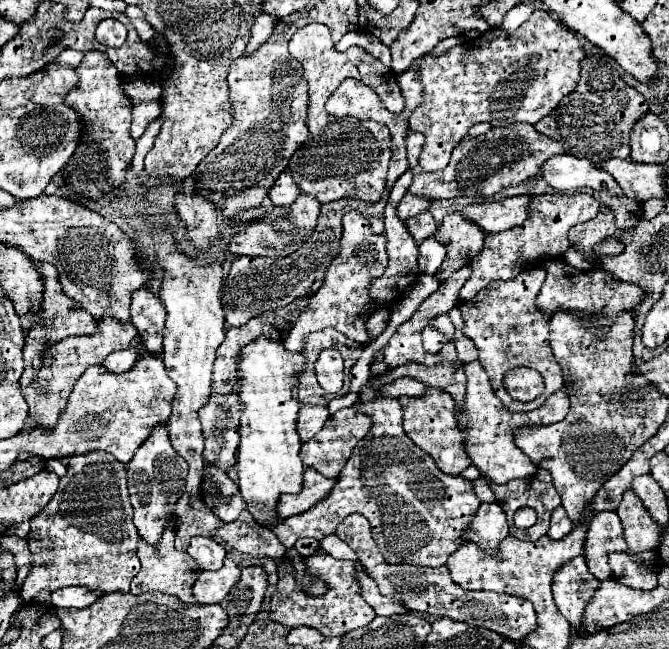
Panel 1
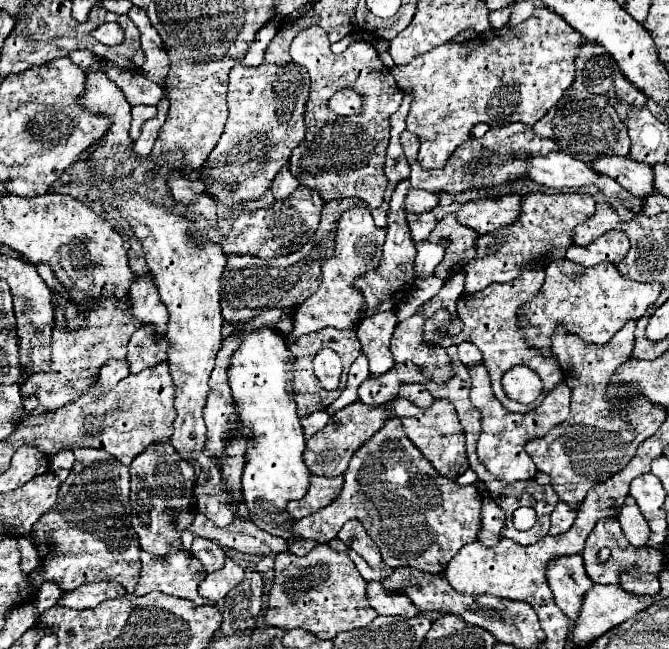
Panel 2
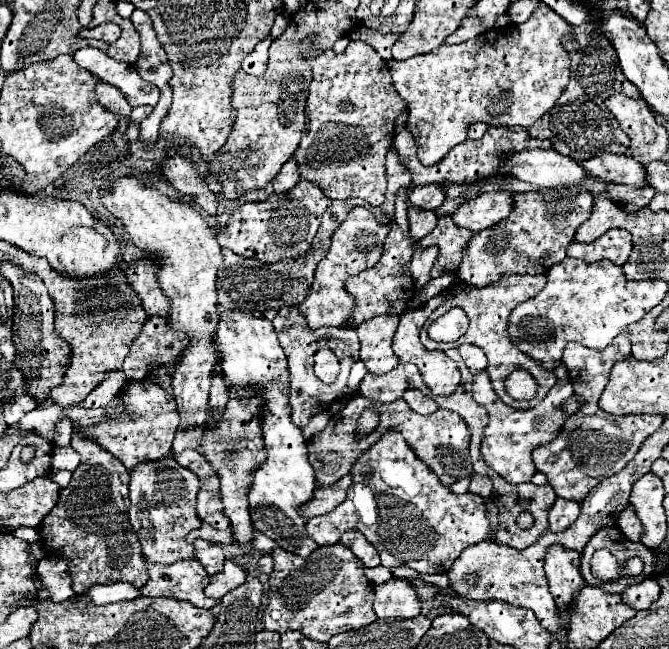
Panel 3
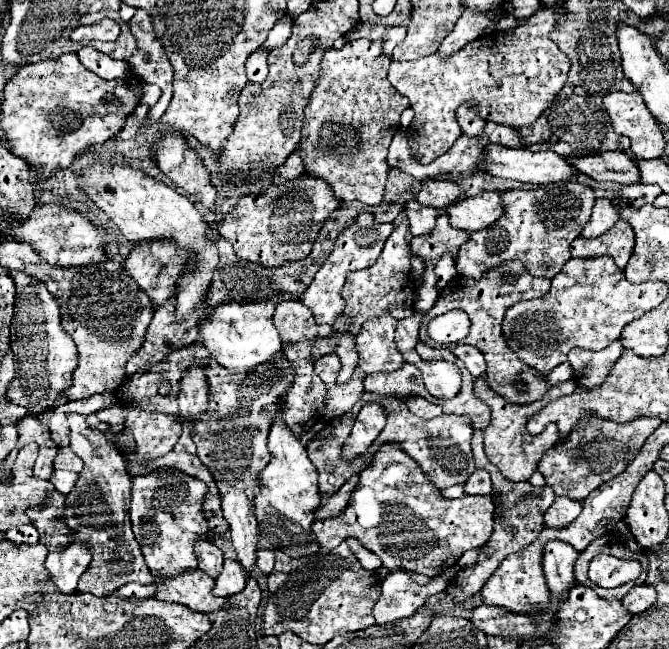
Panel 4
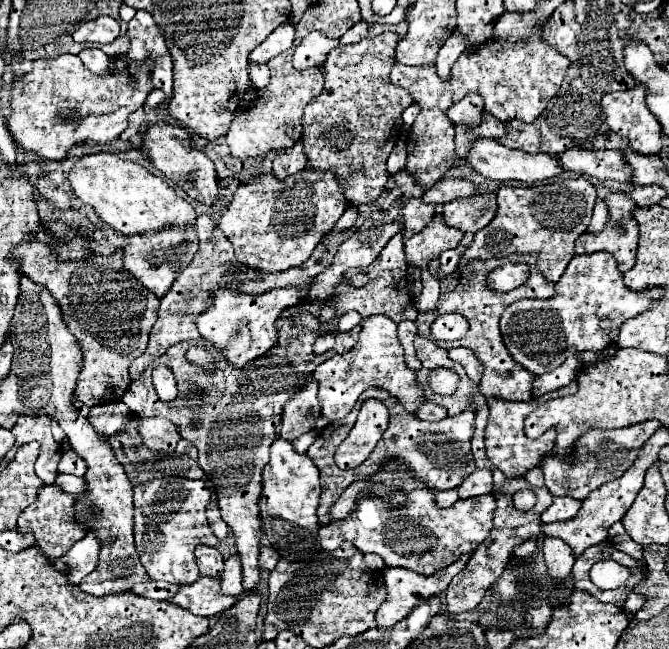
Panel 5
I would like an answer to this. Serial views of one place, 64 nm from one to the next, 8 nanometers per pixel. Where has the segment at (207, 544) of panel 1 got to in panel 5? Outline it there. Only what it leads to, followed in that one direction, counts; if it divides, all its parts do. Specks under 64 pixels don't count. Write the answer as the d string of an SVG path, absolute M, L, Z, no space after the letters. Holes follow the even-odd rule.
M198 546L196 548L196 562L200 568L202 576L212 576L212 578L220 578L222 576L222 554L216 548L210 546Z

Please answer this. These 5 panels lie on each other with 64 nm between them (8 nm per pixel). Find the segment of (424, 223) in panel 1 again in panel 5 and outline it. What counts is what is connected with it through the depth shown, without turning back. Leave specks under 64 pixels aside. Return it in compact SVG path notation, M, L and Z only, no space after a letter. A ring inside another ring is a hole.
M412 198L400 212L400 220L406 226L408 234L418 234L436 214L434 204L426 204L420 198Z

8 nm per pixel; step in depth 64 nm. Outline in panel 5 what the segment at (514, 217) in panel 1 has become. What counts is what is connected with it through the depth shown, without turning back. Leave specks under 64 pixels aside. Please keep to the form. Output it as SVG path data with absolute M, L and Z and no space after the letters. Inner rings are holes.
M476 194L470 198L456 198L438 206L438 214L444 216L448 226L462 232L478 232L496 216L496 194Z

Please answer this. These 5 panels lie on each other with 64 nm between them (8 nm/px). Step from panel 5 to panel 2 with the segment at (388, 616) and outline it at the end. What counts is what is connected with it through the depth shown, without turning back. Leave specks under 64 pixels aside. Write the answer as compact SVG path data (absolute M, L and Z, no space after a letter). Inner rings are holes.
M368 582L368 600L370 606L380 614L380 616L416 616L418 610L414 608L414 604L410 602L410 598L406 598L404 594L398 592L388 592L386 588L380 586L380 582Z

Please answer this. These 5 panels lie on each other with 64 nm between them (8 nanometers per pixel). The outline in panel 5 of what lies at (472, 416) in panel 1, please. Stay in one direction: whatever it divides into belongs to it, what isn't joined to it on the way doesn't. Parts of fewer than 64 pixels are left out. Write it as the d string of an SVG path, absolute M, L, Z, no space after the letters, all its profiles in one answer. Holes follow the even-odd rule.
M572 380L568 386L560 388L560 390L554 390L554 392L548 392L540 398L534 398L534 402L502 402L498 398L492 398L488 400L488 408L490 408L490 416L488 416L488 426L486 426L486 456L488 460L498 468L502 470L508 478L518 478L518 476L524 476L528 470L532 470L534 466L538 466L538 462L542 460L542 456L554 446L554 438L556 438L556 432L554 430L548 430L544 436L540 436L538 440L528 440L526 434L522 432L524 428L524 420L526 416L536 410L540 404L548 402L548 400L554 400L554 398L562 398L562 396L568 396L568 394L576 394L578 390L578 382Z

